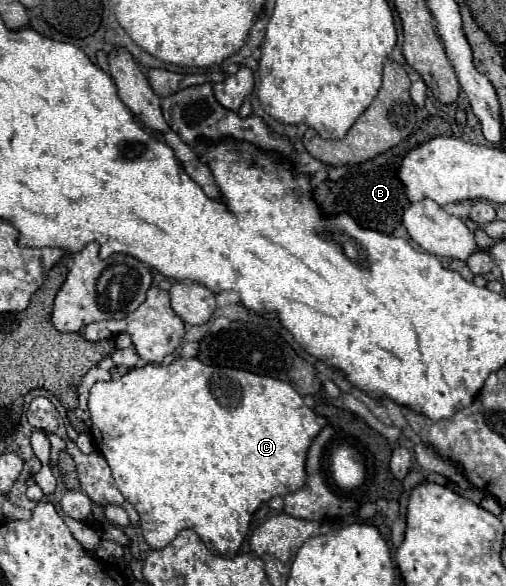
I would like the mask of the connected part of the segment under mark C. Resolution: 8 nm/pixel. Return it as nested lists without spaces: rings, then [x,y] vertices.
[[[179,358],[173,364],[167,366],[141,366],[133,368],[127,374],[123,374],[119,380],[109,380],[109,382],[95,382],[89,394],[89,412],[91,412],[91,438],[95,448],[105,456],[105,460],[111,466],[115,484],[119,492],[135,506],[139,512],[139,524],[143,530],[143,536],[147,544],[155,550],[167,546],[181,530],[191,528],[199,534],[199,538],[205,544],[211,544],[215,552],[219,554],[235,554],[241,547],[245,536],[249,533],[249,522],[251,522],[251,512],[259,508],[259,504],[271,500],[273,496],[285,496],[289,492],[295,492],[305,484],[305,456],[307,448],[313,442],[313,438],[321,432],[321,428],[327,424],[323,416],[317,416],[311,408],[305,406],[303,398],[289,386],[287,382],[269,378],[269,376],[259,376],[253,372],[237,370],[237,368],[219,368],[219,366],[207,366],[199,362],[197,358],[185,360]]]

